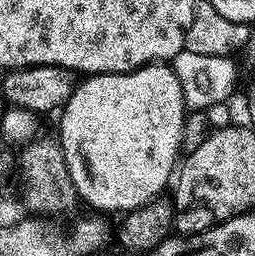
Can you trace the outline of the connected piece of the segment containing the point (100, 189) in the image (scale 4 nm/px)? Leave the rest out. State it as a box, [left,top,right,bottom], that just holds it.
[56,63,188,213]

